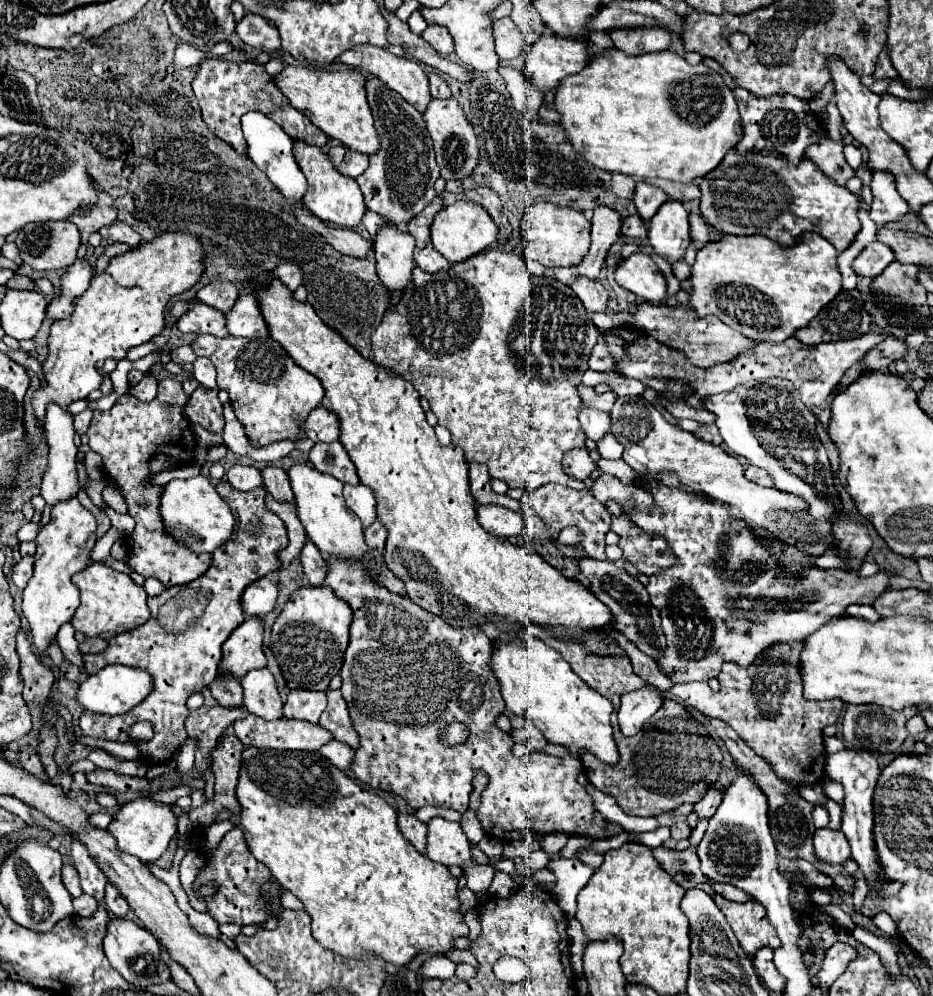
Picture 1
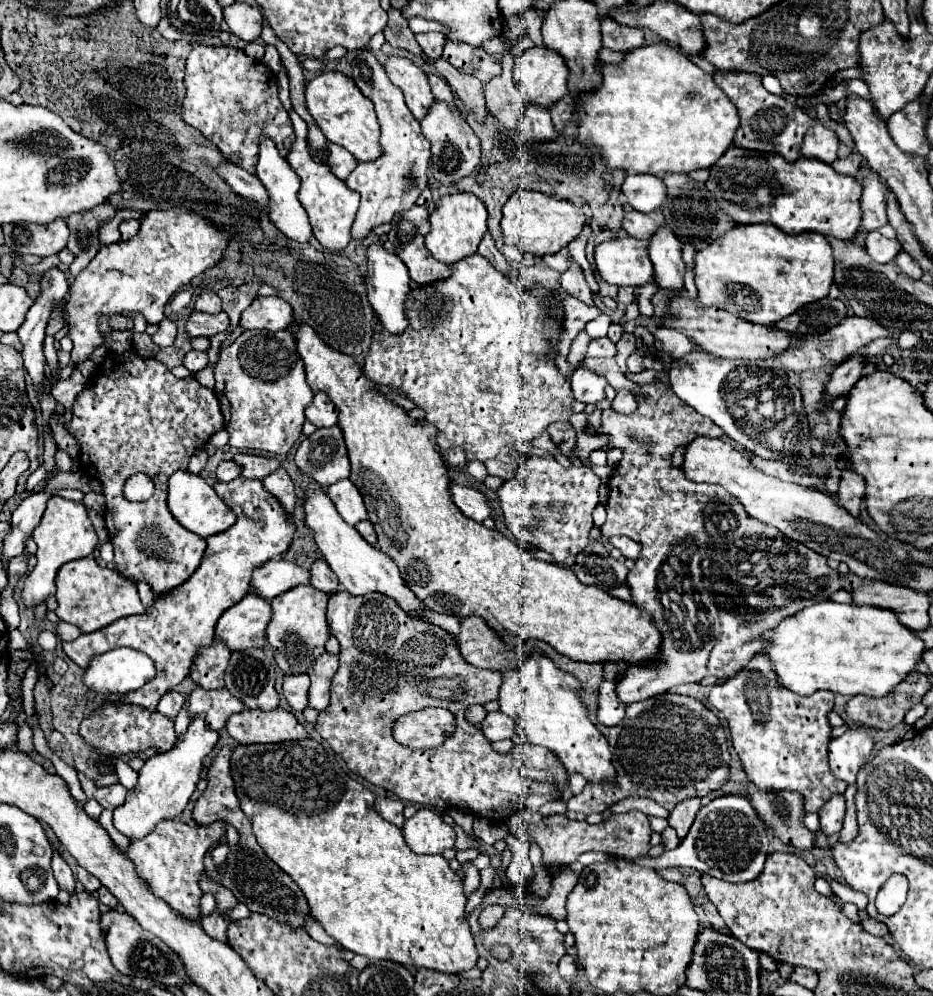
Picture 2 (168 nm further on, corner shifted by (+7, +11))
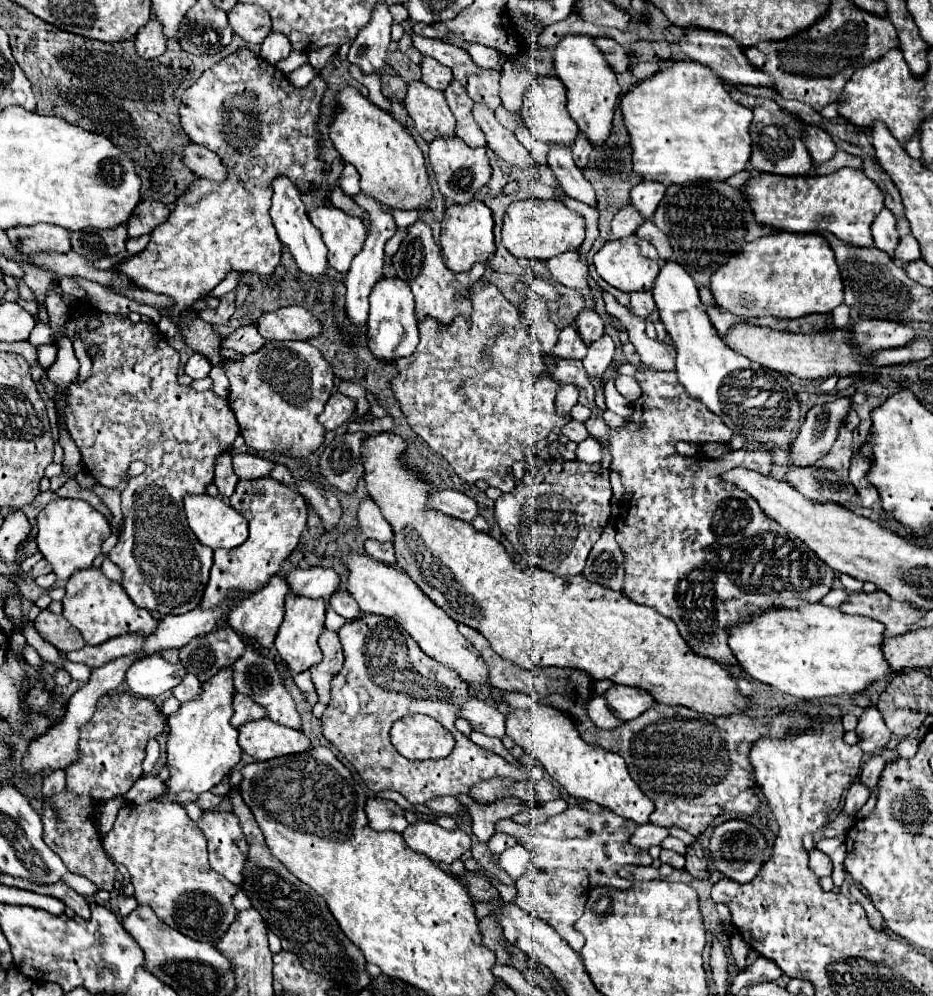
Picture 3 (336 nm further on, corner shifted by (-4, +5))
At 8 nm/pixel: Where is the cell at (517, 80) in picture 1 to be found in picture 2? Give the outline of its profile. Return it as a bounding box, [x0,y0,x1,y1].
[518,103,556,141]

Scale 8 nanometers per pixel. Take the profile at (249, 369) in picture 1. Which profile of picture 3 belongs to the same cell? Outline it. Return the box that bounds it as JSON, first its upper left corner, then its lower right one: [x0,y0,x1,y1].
[227,341,335,457]

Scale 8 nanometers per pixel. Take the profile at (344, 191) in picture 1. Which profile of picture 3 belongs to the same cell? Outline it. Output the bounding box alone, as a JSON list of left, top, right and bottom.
[309,207,367,273]

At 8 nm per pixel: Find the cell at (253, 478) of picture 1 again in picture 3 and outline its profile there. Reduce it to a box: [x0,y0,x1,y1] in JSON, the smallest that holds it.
[215,452,239,497]

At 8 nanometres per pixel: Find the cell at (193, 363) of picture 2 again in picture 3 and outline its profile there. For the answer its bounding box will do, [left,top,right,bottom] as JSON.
[185,353,211,379]

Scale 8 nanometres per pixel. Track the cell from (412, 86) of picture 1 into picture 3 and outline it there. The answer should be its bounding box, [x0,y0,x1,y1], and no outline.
[405,81,455,143]

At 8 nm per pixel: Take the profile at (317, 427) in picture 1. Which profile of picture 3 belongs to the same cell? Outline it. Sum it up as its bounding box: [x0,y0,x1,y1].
[319,391,355,431]

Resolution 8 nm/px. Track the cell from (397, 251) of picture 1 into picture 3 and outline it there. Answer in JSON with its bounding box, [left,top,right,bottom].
[367,277,417,361]

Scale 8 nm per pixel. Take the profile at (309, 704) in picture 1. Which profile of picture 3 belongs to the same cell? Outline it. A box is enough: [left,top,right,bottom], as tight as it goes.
[293,671,317,705]

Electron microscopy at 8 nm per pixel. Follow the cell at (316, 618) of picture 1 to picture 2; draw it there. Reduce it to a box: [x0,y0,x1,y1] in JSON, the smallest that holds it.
[268,585,330,675]

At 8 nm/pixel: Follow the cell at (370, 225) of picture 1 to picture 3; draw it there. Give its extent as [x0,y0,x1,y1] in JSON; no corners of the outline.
[385,227,407,257]

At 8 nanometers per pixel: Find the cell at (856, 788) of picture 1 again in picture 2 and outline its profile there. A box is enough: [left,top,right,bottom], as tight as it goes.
[830,729,872,785]

